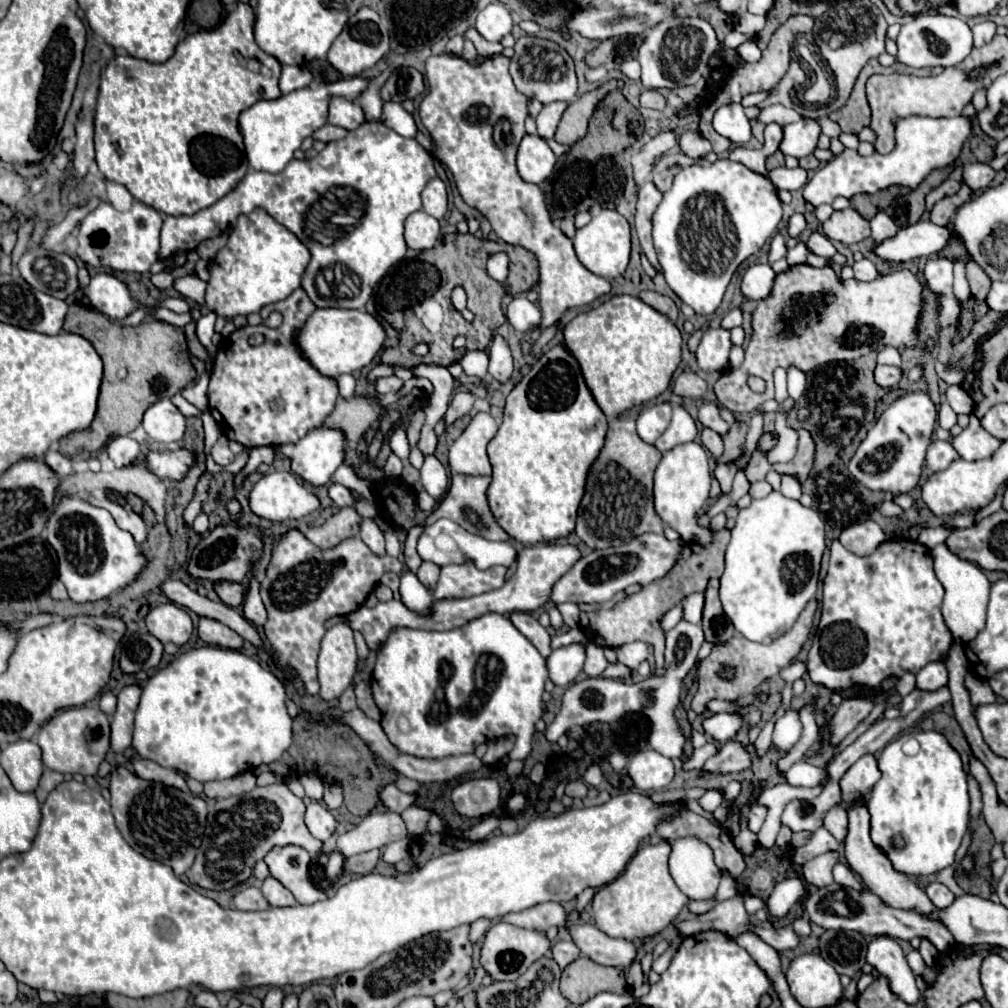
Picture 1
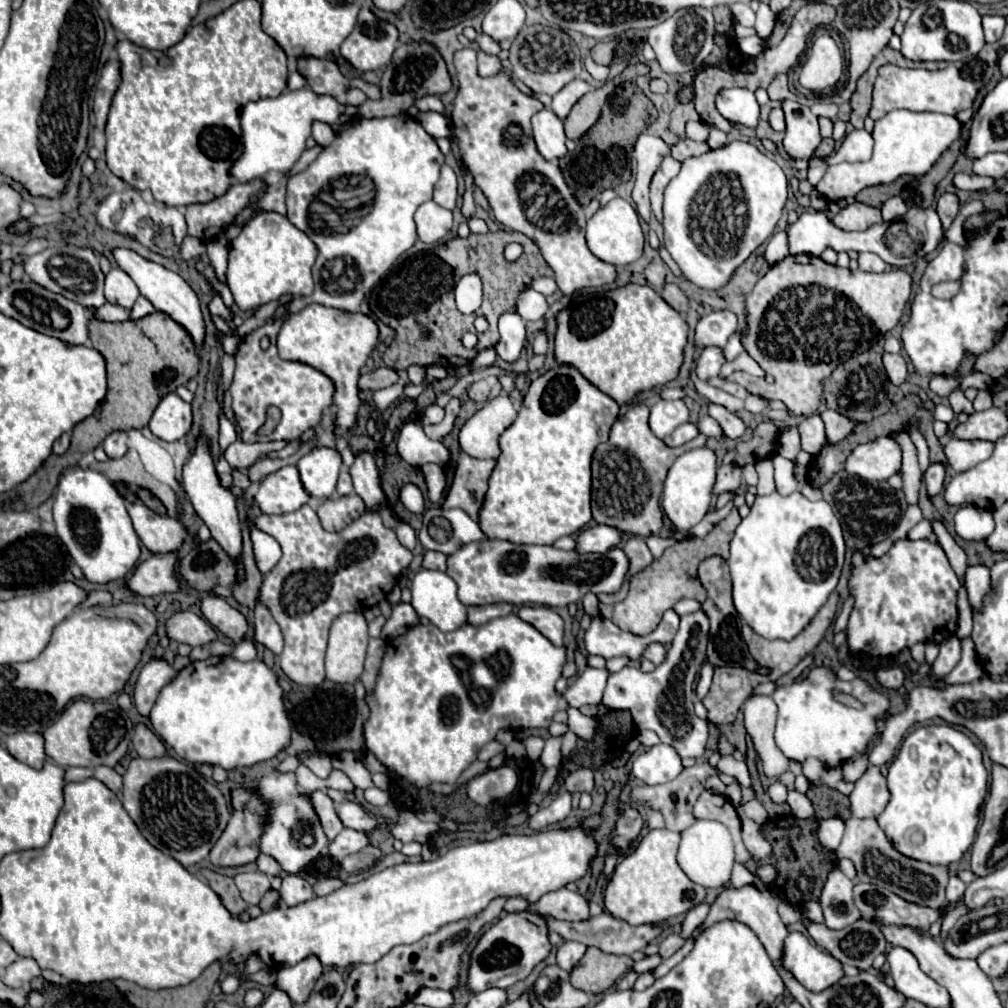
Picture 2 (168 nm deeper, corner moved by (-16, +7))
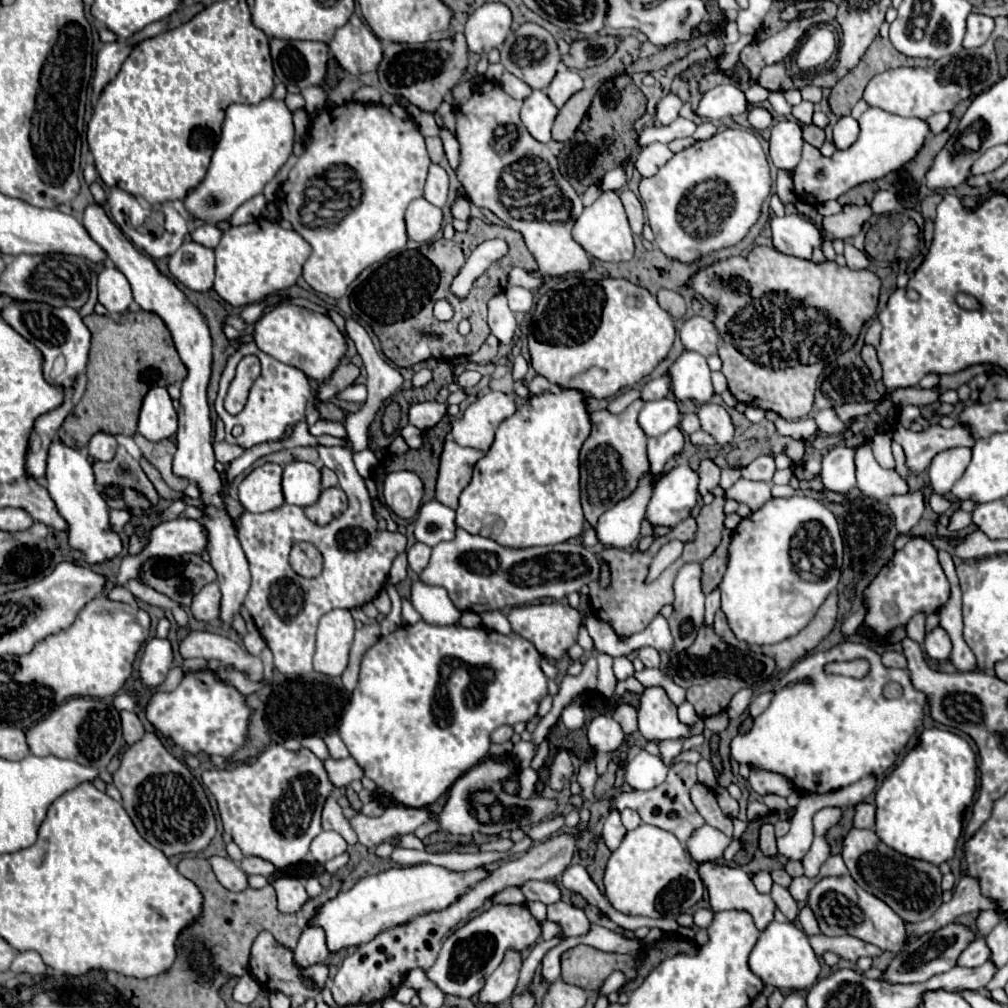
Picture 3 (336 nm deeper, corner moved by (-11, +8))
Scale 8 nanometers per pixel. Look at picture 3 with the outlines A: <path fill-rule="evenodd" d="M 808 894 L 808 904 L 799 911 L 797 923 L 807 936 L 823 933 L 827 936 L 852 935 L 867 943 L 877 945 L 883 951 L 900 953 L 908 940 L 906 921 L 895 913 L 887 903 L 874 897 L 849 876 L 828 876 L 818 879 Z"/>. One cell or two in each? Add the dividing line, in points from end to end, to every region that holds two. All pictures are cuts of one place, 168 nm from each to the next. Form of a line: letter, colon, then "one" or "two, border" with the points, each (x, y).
A: two, border (808, 904), (817, 921), (820, 932)

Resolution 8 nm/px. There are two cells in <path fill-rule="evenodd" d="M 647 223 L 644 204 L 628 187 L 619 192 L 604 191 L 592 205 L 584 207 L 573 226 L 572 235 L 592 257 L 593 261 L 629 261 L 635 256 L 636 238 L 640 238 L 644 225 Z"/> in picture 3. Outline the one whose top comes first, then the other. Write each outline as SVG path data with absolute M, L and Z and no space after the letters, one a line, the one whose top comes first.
M628 187L619 190L618 194L629 220L629 226L631 226L635 238L640 238L644 225L647 223L644 204L642 204L640 196L637 196Z
M601 192L599 198L592 205L584 207L581 216L574 223L572 235L595 262L597 262L597 259L601 264L604 261L625 262L635 256L636 238L631 226L629 226L629 220L618 192Z

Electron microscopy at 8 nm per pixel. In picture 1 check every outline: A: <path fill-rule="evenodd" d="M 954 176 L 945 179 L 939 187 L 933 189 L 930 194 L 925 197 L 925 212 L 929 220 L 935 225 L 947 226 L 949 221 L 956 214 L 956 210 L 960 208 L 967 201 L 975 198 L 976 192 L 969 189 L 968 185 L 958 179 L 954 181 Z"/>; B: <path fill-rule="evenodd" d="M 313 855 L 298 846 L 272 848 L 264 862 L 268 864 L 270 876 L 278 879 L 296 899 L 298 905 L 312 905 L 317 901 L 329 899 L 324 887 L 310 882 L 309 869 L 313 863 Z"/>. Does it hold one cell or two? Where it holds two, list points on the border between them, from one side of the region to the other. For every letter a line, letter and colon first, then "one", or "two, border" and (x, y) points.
A: two, border (961, 181), (959, 189), (953, 194), (938, 200), (927, 215)
B: one

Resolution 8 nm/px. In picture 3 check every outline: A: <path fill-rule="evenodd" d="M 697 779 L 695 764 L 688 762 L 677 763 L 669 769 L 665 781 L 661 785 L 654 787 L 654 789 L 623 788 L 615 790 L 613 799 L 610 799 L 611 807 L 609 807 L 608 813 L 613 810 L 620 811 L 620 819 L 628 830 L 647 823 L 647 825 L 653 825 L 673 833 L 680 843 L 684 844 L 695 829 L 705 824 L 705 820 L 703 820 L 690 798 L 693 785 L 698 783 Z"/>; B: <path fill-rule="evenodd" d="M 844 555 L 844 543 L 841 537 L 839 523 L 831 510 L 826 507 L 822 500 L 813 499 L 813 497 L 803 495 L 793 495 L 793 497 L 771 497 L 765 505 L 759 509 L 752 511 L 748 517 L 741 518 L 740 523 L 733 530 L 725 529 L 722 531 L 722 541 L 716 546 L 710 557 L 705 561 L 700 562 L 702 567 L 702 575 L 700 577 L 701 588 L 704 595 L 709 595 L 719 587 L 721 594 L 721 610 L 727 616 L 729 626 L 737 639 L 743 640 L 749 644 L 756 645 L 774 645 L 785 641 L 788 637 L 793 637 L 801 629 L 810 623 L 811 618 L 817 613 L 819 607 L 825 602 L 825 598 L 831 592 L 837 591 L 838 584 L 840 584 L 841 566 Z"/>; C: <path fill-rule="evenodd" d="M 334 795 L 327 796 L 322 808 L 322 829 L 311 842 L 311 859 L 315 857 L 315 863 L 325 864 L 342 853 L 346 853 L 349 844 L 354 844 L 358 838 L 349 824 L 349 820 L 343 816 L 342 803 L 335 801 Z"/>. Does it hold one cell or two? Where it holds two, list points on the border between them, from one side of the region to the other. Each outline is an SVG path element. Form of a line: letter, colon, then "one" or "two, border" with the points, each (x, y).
A: two, border (620, 812), (625, 808), (630, 808), (638, 814), (642, 823)
B: two, border (732, 532), (727, 546), (727, 564), (719, 586)
C: two, border (324, 831), (335, 830), (348, 844)

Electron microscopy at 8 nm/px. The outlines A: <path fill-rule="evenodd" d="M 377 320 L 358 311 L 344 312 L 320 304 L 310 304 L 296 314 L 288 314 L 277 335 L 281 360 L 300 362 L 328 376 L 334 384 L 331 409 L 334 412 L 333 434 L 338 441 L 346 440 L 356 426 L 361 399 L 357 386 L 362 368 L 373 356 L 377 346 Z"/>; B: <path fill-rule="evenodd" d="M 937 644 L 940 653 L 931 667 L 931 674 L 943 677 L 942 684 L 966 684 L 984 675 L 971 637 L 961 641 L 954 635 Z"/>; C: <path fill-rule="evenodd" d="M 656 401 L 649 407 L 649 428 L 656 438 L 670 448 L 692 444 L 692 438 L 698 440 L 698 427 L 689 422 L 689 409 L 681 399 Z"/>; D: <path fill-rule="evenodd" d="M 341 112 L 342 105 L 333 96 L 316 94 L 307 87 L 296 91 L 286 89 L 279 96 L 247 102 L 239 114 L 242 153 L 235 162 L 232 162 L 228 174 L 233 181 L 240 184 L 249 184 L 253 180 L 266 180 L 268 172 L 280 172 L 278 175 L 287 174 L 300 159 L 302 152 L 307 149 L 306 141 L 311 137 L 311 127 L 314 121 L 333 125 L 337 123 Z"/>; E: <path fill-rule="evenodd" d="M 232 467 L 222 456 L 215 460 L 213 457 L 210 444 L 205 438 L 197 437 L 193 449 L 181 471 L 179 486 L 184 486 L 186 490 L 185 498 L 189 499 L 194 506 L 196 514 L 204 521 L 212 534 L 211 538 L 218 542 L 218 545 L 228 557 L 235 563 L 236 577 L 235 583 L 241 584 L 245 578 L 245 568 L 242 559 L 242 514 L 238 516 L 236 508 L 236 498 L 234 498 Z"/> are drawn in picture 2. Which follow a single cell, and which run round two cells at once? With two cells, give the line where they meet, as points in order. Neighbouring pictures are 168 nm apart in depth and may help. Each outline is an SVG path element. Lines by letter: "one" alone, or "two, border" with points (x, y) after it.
A: one
B: two, border (961, 641), (960, 657), (951, 670), (943, 677)
C: two, border (688, 421), (678, 425), (662, 439)
D: one
E: two, border (216, 460), (215, 466), (221, 483), (233, 490)

